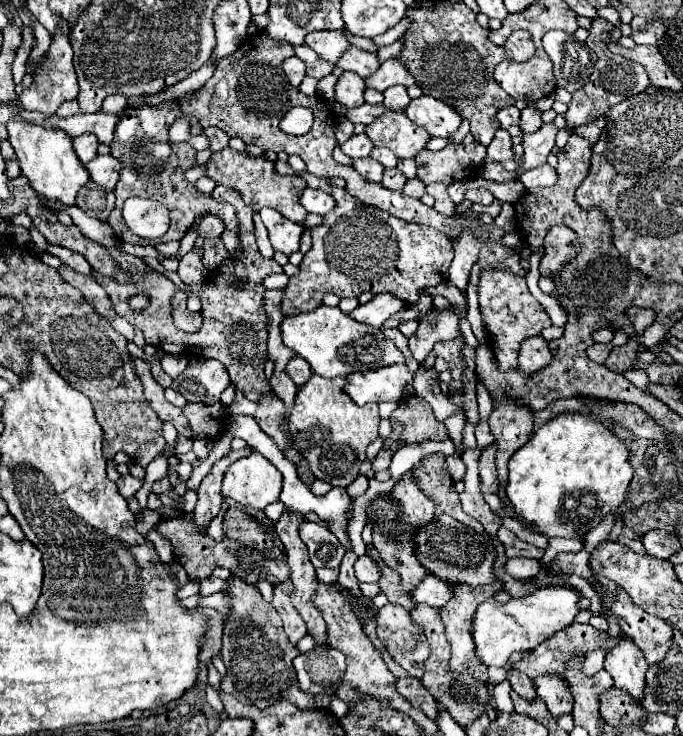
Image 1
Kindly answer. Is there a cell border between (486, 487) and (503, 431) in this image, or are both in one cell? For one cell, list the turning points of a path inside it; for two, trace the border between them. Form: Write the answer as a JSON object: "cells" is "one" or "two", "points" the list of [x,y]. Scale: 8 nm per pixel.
{"cells":"two","points":[[495,443],[496,447],[498,447],[498,451],[495,456],[495,464],[498,469],[499,490]]}

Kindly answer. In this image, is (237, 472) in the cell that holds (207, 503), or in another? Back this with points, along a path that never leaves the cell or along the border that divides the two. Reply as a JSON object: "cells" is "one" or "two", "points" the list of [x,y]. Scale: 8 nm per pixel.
{"cells":"two","points":[[224,499],[221,494],[221,484],[227,468],[234,461],[247,457],[253,450]]}

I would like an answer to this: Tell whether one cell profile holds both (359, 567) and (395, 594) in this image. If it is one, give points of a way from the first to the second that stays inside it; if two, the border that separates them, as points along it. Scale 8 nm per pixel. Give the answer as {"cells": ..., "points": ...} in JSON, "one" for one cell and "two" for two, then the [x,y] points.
{"cells":"two","points":[[367,552],[381,567],[381,577],[378,583]]}

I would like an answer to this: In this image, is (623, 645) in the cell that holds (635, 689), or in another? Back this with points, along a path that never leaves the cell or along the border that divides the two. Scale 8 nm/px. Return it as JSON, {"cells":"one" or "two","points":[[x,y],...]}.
{"cells":"one","points":[[628,680],[628,665]]}

